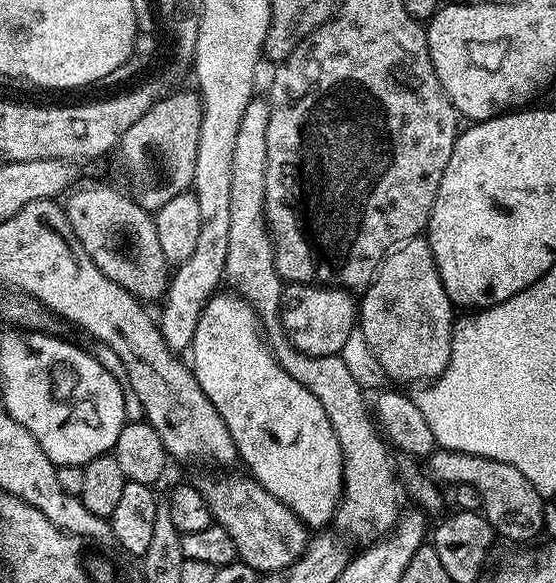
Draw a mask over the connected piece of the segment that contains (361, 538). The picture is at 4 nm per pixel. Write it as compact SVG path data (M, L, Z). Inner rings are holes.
M255 97L247 105L247 109L243 109L243 117L239 121L239 133L235 136L235 157L231 165L231 242L227 245L227 265L225 266L225 279L230 283L232 290L241 298L246 299L253 306L253 311L257 314L258 321L261 322L261 334L265 344L269 346L269 351L275 357L275 361L279 361L279 365L287 373L291 373L291 377L295 377L295 381L299 381L299 385L303 385L303 389L307 389L307 393L311 393L315 397L315 401L319 401L319 405L323 405L323 413L327 413L327 421L331 421L331 429L335 429L335 441L339 441L339 449L343 453L343 489L341 490L341 504L337 506L335 516L336 526L345 527L345 531L360 545L368 545L376 543L393 530L393 526L397 524L397 520L401 518L403 504L397 500L397 487L399 491L399 479L397 483L397 475L393 472L393 459L390 448L387 446L380 430L371 418L371 407L365 403L366 392L357 384L355 377L351 377L351 373L347 369L347 365L343 365L340 355L328 355L327 357L311 357L297 351L295 345L289 339L287 329L283 329L283 321L281 320L281 293L283 290L283 280L281 274L275 269L275 257L273 256L273 237L269 234L269 224L265 221L265 178L267 177L267 121L269 120L269 101L265 97Z

